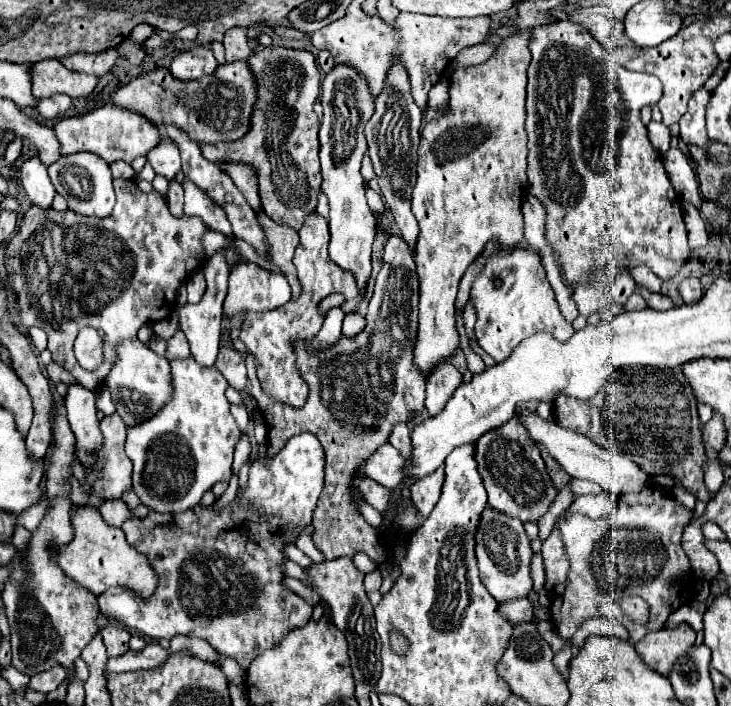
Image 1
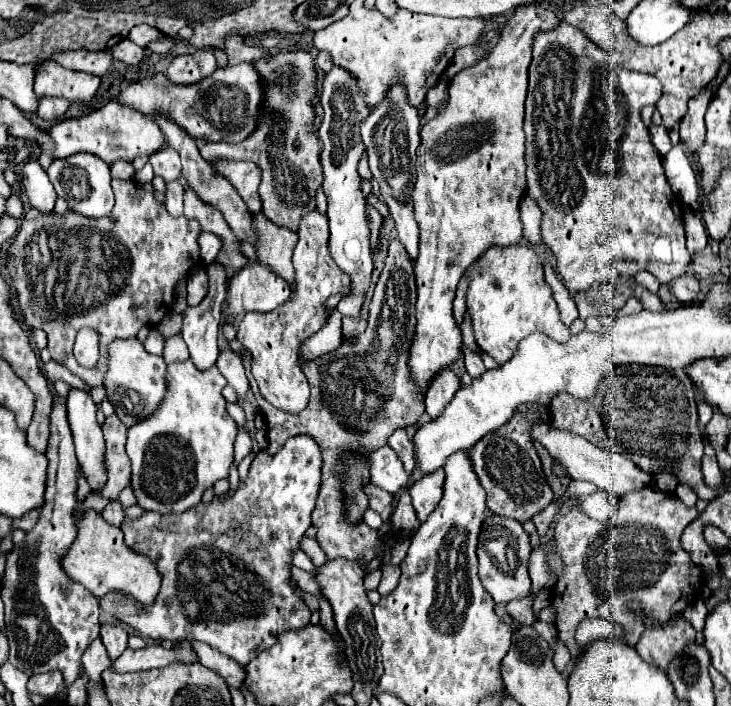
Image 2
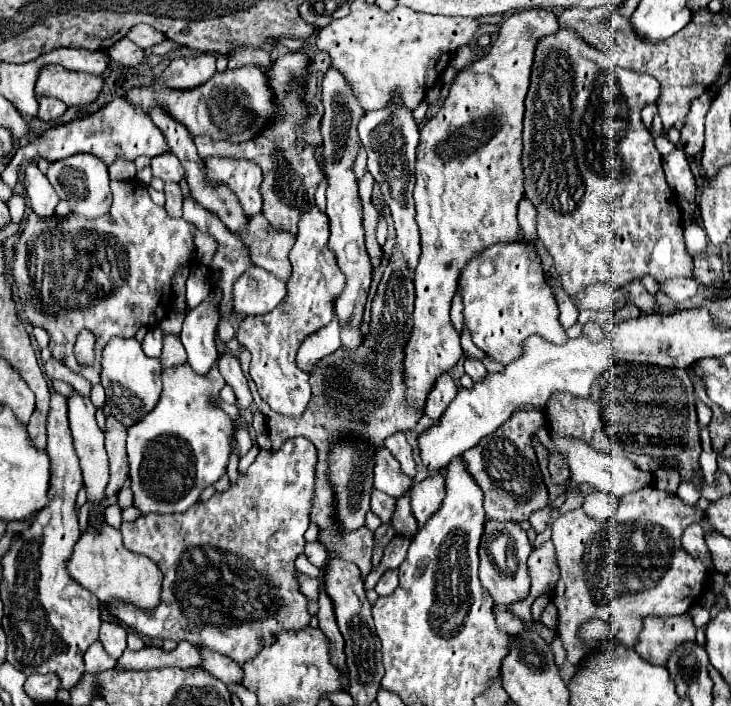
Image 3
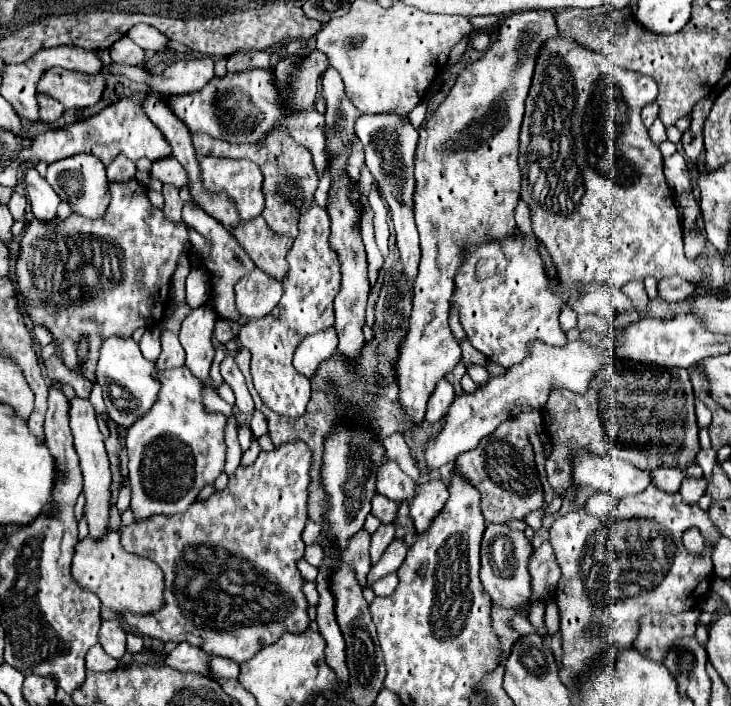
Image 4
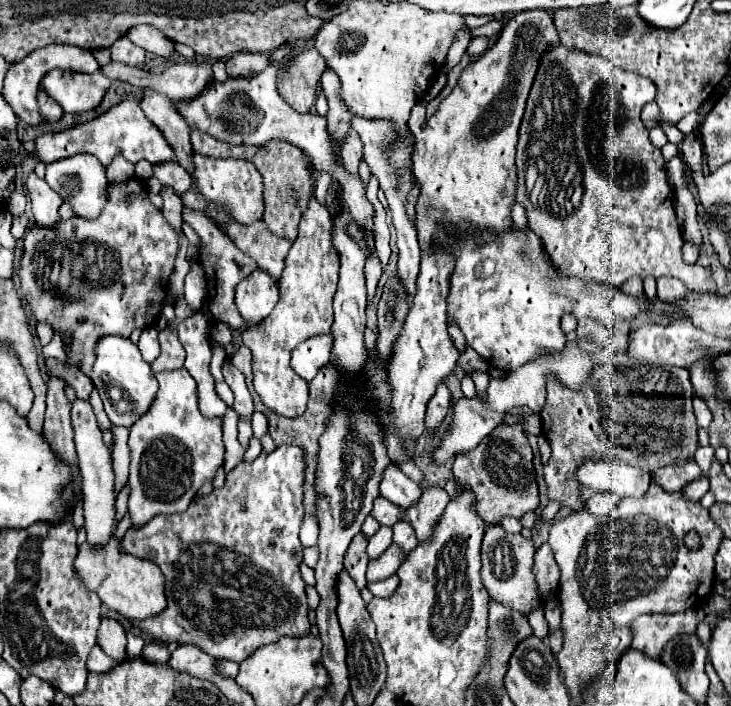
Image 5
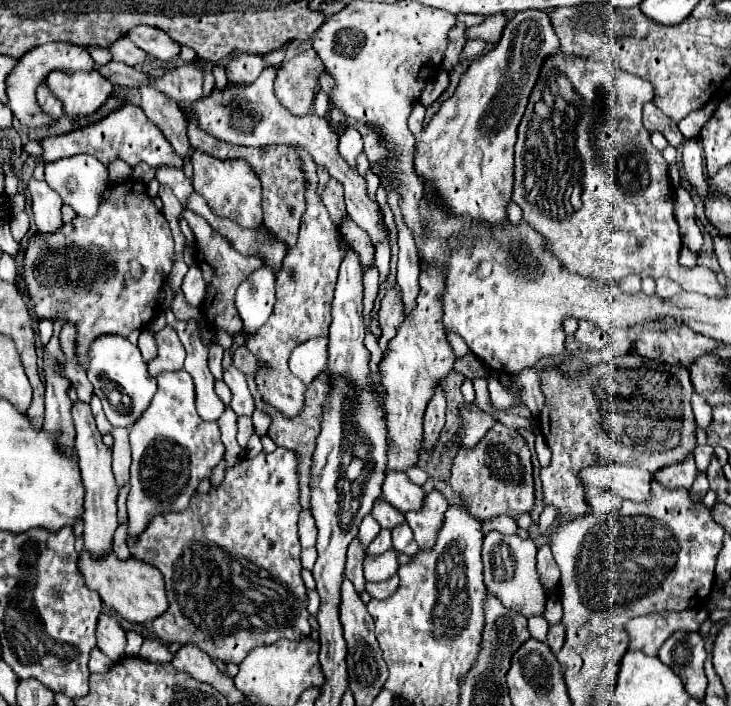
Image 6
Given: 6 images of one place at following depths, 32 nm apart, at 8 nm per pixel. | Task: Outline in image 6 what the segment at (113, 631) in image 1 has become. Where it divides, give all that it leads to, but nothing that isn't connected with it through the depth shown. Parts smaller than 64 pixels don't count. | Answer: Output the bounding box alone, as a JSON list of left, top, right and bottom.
[96,614,126,660]

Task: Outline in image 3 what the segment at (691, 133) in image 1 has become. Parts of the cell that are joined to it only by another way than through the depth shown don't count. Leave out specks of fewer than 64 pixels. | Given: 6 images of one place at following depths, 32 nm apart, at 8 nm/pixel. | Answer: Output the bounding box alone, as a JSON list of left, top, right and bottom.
[680,92,712,156]

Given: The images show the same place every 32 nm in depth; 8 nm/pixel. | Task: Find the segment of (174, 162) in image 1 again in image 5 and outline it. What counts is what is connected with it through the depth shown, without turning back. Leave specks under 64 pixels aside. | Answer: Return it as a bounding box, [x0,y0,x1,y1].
[154,164,192,198]

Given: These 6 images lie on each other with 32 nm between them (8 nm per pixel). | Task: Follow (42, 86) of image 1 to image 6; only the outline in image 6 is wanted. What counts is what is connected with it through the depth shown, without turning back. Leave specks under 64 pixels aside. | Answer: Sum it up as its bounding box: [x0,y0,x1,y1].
[46,70,114,118]

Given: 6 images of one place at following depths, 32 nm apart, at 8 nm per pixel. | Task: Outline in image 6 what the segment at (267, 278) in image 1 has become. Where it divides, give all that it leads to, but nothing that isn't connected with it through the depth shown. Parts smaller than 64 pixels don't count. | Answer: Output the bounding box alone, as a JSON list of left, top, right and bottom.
[236,267,275,336]

